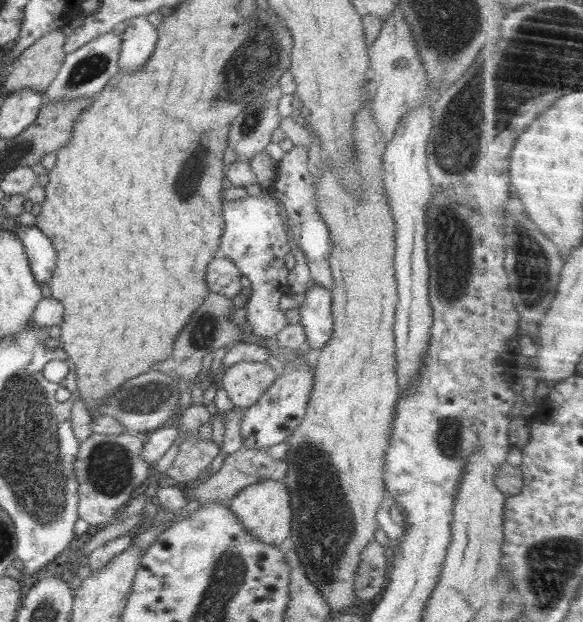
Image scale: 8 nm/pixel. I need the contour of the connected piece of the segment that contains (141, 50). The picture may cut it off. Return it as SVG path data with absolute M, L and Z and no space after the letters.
M133 16L126 20L128 26L121 34L119 65L129 73L137 73L154 52L157 29L147 16Z

